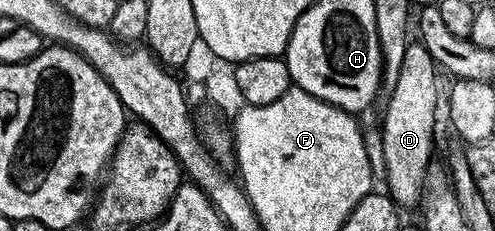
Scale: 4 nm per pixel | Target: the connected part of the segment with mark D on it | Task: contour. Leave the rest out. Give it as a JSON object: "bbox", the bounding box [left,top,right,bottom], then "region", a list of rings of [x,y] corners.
{"bbox":[382,40,440,207],"region":[[[414,40],[409,43],[404,56],[403,66],[400,68],[399,79],[395,91],[389,101],[385,103],[386,115],[382,118],[382,162],[386,165],[386,186],[391,198],[399,207],[417,207],[423,201],[428,171],[431,169],[430,157],[434,154],[434,113],[438,110],[440,92],[434,83],[437,74],[434,61],[422,43]]]}

